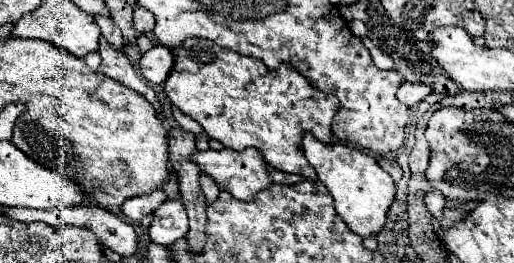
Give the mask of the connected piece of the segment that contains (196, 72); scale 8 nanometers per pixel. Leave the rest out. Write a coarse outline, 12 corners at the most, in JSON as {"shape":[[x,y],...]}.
{"shape":[[189,38],[169,100],[225,148],[317,180],[339,110],[291,66]]}

